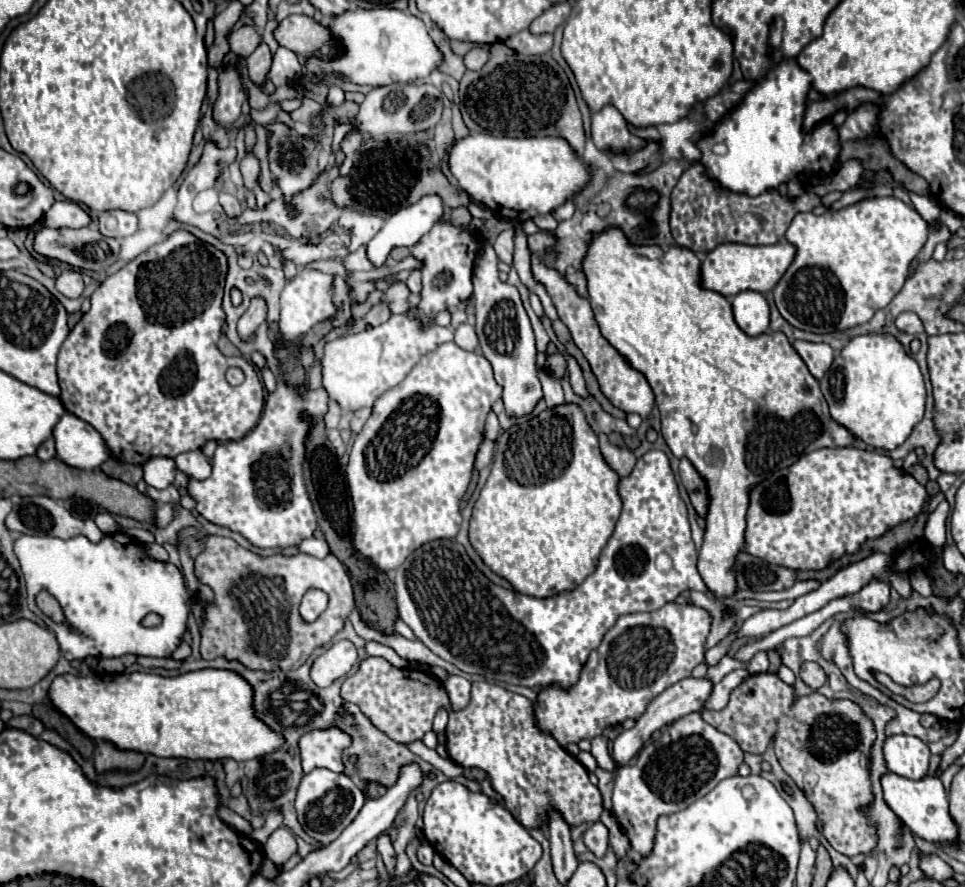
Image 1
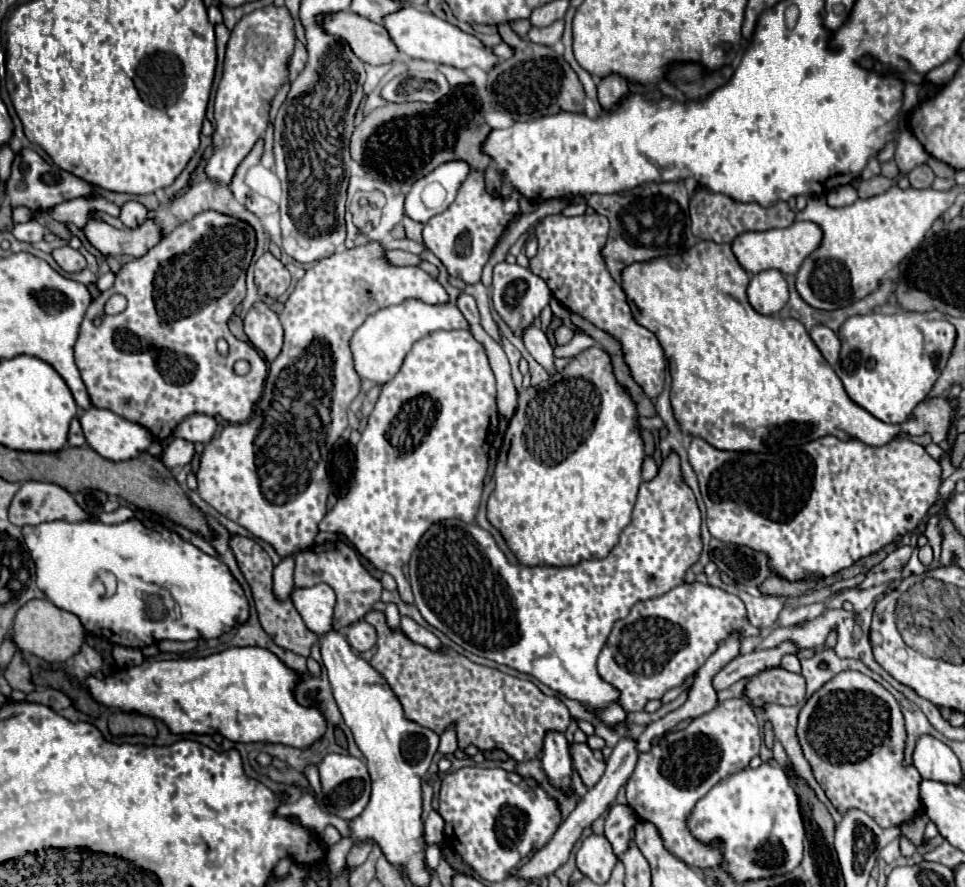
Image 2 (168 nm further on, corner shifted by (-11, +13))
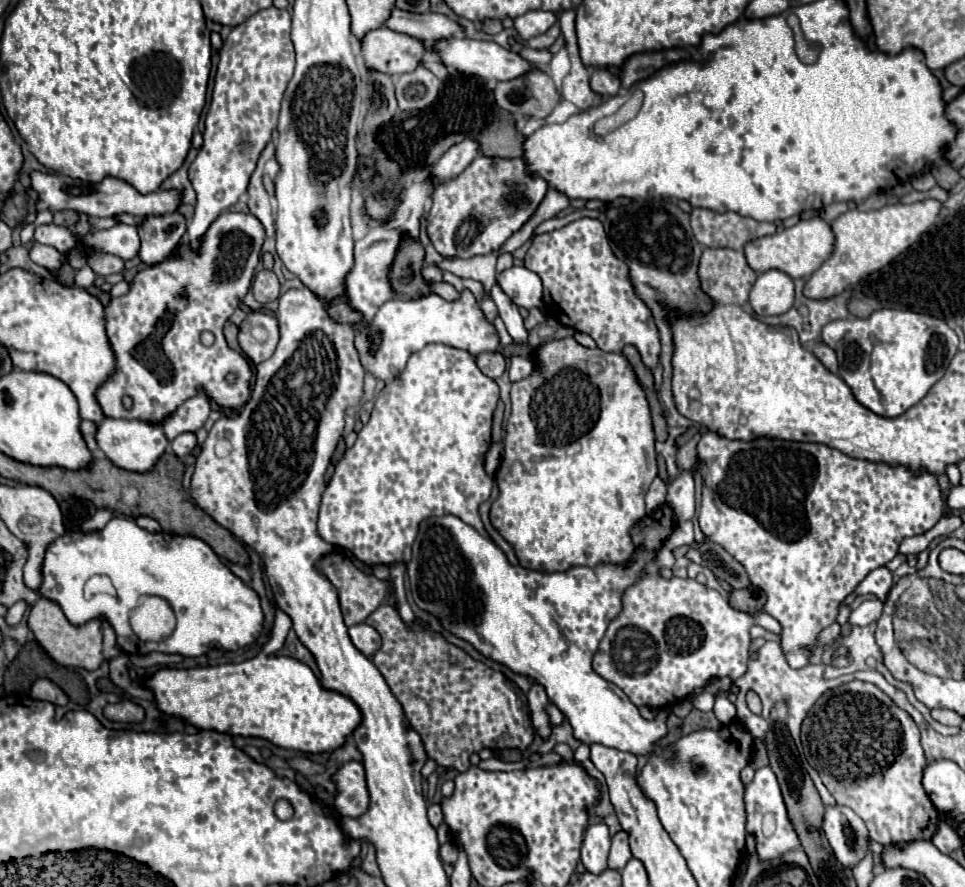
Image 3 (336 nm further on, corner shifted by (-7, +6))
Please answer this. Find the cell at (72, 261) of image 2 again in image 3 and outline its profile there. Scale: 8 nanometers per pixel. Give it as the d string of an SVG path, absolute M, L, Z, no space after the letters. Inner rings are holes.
M33 244L29 256L33 262L37 262L39 266L43 266L47 270L59 270L65 262L65 254L61 254L59 250L55 250L51 246L43 246L43 244Z

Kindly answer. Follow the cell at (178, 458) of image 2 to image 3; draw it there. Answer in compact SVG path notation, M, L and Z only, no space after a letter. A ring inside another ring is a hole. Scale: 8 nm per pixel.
M185 432L185 434L181 434L181 436L177 436L173 442L171 442L171 450L173 450L173 454L177 456L177 458L185 458L187 454L191 454L191 450L195 448L195 434L191 434L191 432Z

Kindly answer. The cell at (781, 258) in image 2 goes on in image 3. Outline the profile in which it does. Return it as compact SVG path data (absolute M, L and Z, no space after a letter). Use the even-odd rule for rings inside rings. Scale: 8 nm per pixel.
M813 216L813 218L801 220L795 226L785 228L773 236L763 236L763 238L747 242L743 248L743 254L745 254L747 264L757 274L767 272L767 270L781 270L791 278L805 278L805 276L811 276L831 256L833 242L835 242L835 238L833 238L831 226L823 218Z

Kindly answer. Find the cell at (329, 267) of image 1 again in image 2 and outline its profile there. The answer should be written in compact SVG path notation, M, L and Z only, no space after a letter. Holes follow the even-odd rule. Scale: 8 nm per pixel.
M391 251L391 253L387 255L387 259L389 259L393 265L419 265L419 263L421 263L421 257L419 257L419 255L405 253L405 251Z

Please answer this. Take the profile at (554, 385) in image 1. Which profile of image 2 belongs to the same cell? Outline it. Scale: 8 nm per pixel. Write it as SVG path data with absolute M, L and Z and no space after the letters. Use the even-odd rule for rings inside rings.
M529 325L529 329L525 329L525 333L521 335L521 339L523 339L525 349L529 351L529 355L531 355L543 369L547 369L547 371L553 375L553 373L555 373L555 367L553 367L555 357L553 357L553 349L551 349L551 345L549 345L545 333L543 333L539 327Z

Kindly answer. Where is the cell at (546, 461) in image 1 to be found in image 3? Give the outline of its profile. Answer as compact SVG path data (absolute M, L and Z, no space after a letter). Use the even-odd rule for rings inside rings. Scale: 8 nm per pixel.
M573 338L539 346L541 372L513 382L511 416L505 426L503 458L495 474L499 498L489 520L513 546L523 568L563 572L573 566L625 562L633 552L629 528L645 516L645 490L657 476L655 436L645 392L623 354L589 350Z

